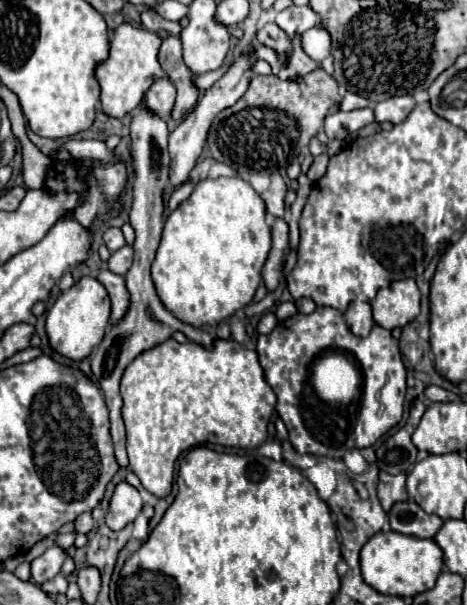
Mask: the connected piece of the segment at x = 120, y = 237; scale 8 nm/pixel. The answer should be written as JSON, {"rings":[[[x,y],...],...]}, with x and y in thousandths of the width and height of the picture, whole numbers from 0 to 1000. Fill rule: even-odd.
{"rings":[[[231,377],[223,383],[223,403],[244,417],[244,413],[257,413],[261,407],[270,407],[270,397],[266,397],[266,387],[257,377]]]}

